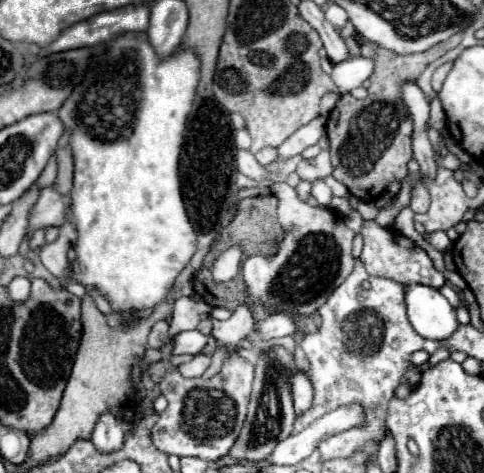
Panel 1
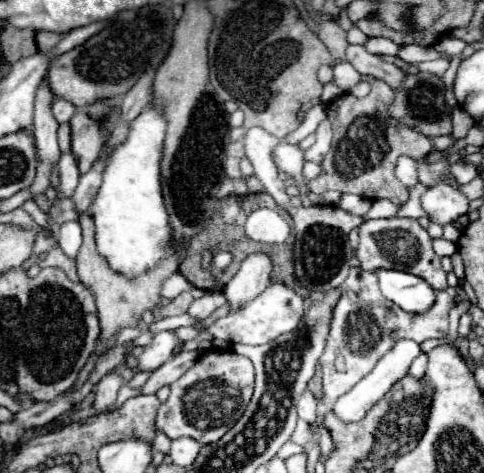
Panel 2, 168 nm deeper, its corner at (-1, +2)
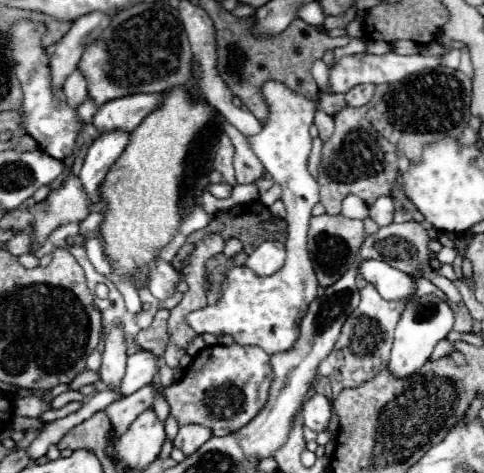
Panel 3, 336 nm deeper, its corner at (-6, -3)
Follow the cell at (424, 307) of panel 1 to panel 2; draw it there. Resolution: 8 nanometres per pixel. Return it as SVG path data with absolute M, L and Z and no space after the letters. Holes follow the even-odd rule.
M376 269L380 291L386 299L410 313L424 313L434 303L434 289L420 277L398 269Z

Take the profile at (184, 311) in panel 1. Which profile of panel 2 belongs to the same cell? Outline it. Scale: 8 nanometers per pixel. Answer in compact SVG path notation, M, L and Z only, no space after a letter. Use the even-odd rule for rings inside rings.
M174 273L162 283L162 293L160 295L168 297L168 299L174 299L176 295L184 293L188 287L190 287L190 283L186 283L186 277L182 277L182 273Z

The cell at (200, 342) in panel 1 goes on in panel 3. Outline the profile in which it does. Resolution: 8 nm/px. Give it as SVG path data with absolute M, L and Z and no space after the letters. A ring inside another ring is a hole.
M149 350L131 354L127 358L127 370L125 370L123 382L115 390L121 392L123 396L129 396L139 388L143 388L147 382L153 382L153 376L157 374L157 368L159 368L159 360L161 358Z

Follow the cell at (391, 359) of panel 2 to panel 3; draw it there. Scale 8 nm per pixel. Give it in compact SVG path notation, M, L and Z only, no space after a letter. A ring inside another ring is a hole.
M415 296L407 302L405 312L401 314L401 320L395 328L395 342L391 348L391 358L389 358L389 374L393 374L395 378L405 378L411 376L415 372L419 372L423 368L423 364L429 360L435 344L443 338L447 338L447 334L451 332L455 322L455 314L451 310L451 306L447 302L441 302L435 296Z

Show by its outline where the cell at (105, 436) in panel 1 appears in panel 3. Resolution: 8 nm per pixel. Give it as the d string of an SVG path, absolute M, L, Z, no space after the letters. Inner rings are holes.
M113 328L111 332L105 334L105 350L103 350L103 364L101 364L101 380L107 384L109 390L117 388L123 380L125 374L125 362L127 362L127 352L125 352L125 340L123 340L123 330Z

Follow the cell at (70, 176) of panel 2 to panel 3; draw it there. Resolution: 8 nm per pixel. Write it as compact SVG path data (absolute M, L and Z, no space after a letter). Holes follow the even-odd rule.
M103 134L89 146L79 170L79 180L91 202L99 202L99 184L127 146L127 140L129 134Z

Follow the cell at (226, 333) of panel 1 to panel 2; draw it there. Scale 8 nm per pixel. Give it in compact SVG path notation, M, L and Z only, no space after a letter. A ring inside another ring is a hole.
M268 253L248 255L242 261L238 273L224 289L224 295L230 301L230 305L232 307L242 305L260 295L270 283L270 273L272 273L272 259Z

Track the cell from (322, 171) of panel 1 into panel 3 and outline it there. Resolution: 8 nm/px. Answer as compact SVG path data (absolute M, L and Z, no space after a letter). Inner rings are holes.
M315 112L315 126L319 128L319 138L323 140L323 142L327 142L329 138L331 138L331 134L333 134L333 118L331 116L327 116L325 112Z

